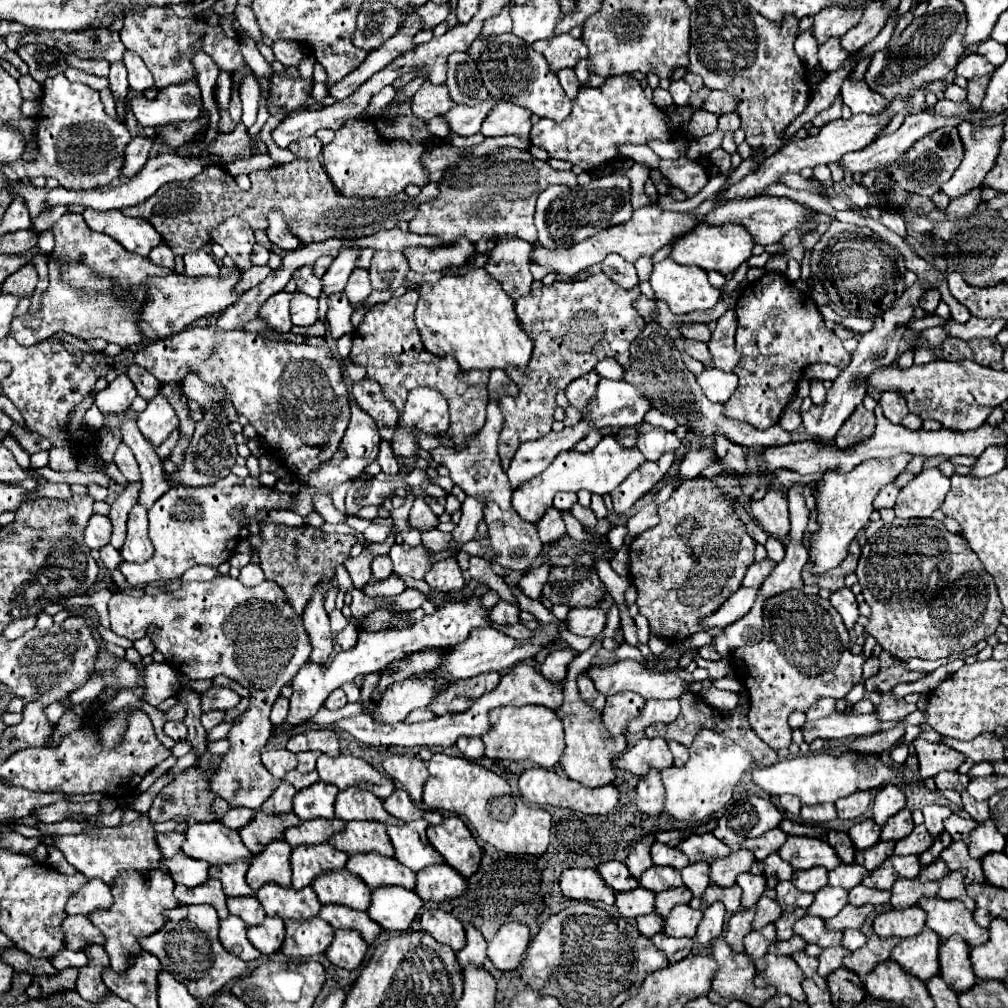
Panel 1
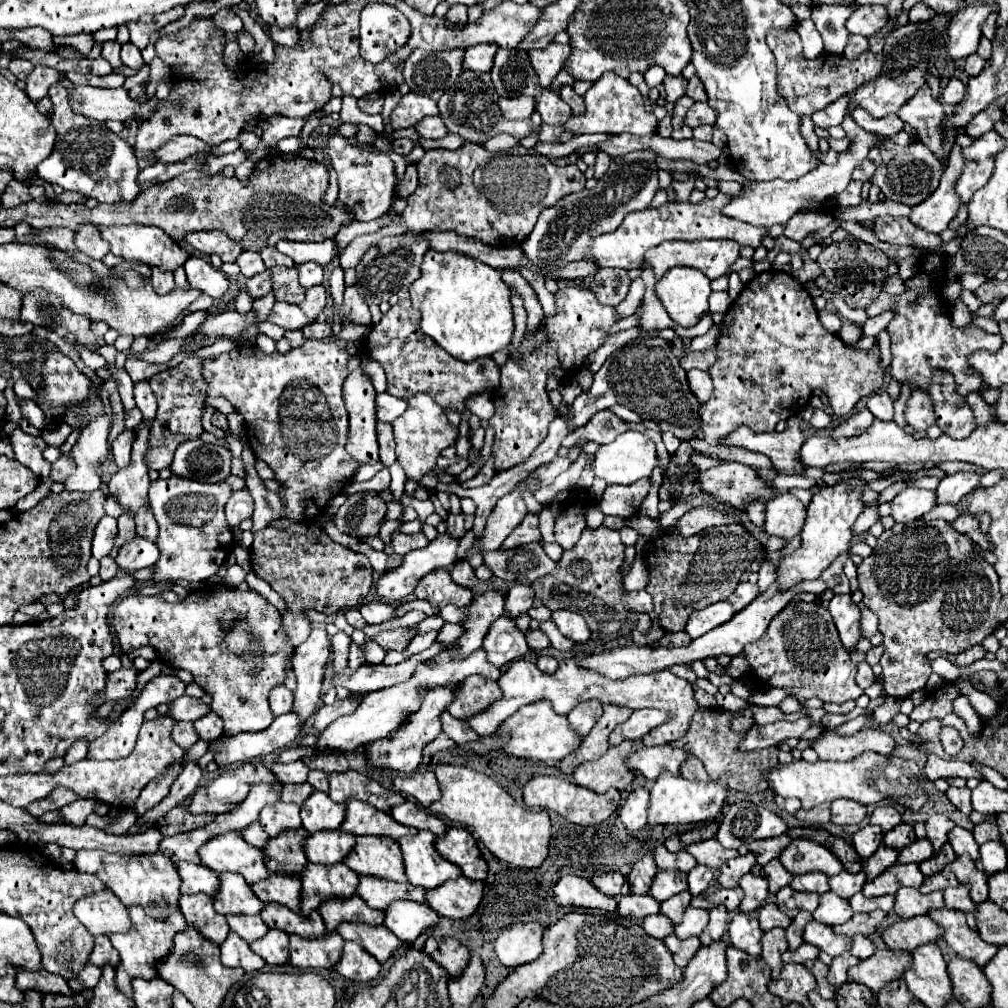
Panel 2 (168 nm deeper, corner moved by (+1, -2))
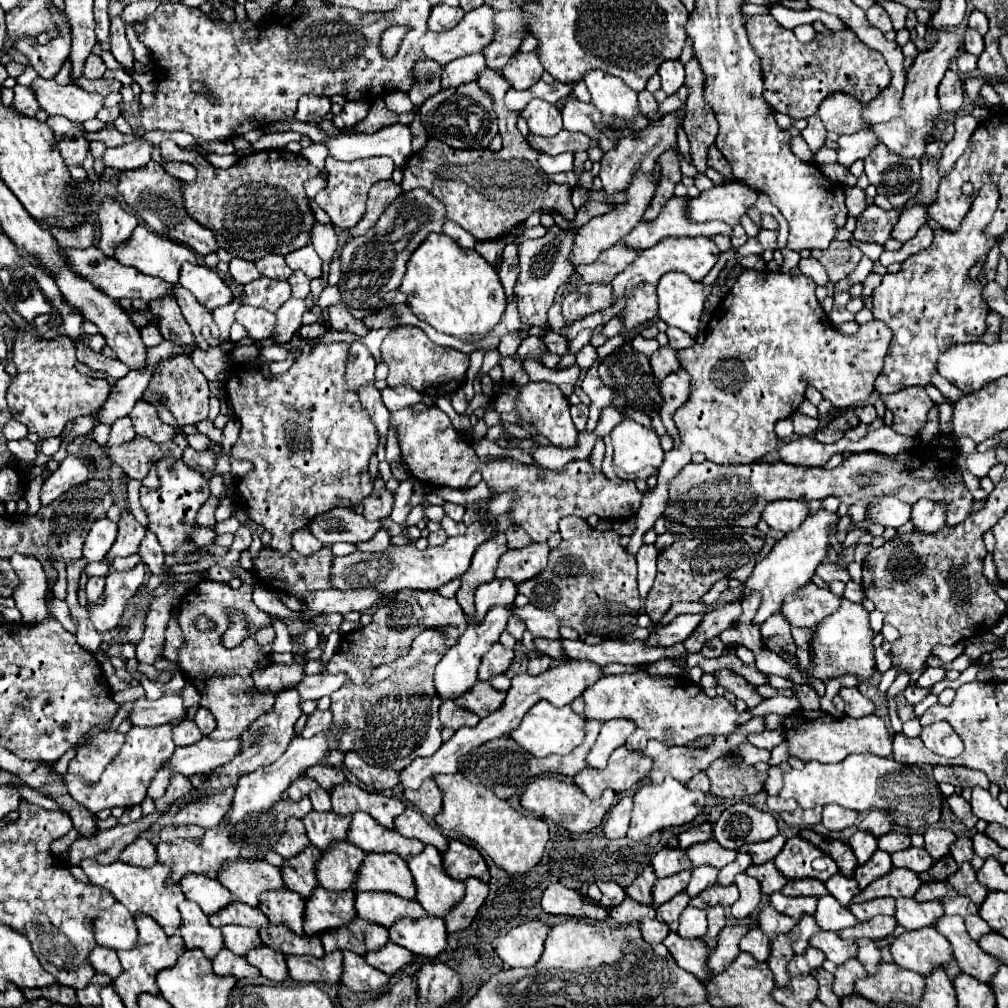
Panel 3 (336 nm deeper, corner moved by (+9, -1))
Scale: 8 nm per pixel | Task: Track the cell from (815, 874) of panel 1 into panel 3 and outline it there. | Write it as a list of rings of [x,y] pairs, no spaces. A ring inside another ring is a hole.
[[[792,879],[786,883],[782,893],[788,897],[822,897],[828,891],[818,879]]]

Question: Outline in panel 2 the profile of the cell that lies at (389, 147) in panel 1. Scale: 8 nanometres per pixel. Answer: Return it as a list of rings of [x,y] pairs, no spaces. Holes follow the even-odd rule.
[[[334,134],[328,140],[326,156],[338,174],[338,186],[340,186],[338,202],[340,204],[354,210],[354,214],[360,222],[380,218],[382,214],[388,212],[388,208],[392,204],[395,186],[394,162],[388,158],[388,154],[366,152],[366,150],[350,144],[350,140],[346,136]]]

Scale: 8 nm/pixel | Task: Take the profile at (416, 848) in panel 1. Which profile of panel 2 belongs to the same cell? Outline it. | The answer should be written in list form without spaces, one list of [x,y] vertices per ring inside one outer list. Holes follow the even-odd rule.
[[[420,830],[416,836],[406,836],[400,840],[400,850],[410,884],[432,888],[446,880],[462,876],[458,866],[436,852],[434,838],[436,836],[430,830]]]

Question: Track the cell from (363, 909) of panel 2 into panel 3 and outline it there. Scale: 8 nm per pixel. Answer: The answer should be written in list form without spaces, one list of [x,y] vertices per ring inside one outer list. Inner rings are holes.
[[[356,917],[350,925],[342,929],[332,929],[332,931],[322,933],[320,939],[326,953],[346,949],[358,955],[378,951],[390,941],[388,929],[382,929],[380,925],[370,925],[368,921],[362,921],[360,917]]]

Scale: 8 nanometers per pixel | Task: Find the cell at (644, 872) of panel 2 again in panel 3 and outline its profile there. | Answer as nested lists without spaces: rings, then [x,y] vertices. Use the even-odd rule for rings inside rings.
[[[650,867],[644,869],[644,871],[636,877],[636,881],[626,889],[626,895],[628,895],[630,899],[638,901],[638,903],[652,905],[652,903],[654,903],[654,899],[652,899],[652,887],[654,887],[656,879],[658,879],[658,877],[654,875],[654,871],[652,871]]]

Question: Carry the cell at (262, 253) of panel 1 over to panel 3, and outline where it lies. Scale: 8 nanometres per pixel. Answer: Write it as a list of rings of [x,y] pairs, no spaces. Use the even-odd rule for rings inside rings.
[[[234,257],[234,259],[230,261],[230,273],[232,273],[232,277],[234,277],[238,283],[242,283],[242,285],[252,283],[254,279],[260,277],[260,273],[258,273],[258,269],[256,269],[256,265],[254,265],[252,261],[242,261],[242,259],[238,259],[238,257]]]

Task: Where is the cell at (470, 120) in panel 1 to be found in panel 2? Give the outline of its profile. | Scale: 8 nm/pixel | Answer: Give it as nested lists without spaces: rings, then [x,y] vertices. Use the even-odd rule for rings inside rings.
[[[440,116],[424,118],[422,122],[416,124],[416,130],[422,138],[444,138],[448,134],[448,128]]]

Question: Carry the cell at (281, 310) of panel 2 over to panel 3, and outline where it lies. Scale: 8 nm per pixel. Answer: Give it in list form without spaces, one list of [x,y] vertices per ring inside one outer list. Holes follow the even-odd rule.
[[[244,305],[236,311],[236,321],[246,329],[250,339],[262,341],[262,339],[270,337],[276,317],[274,317],[274,313],[270,313],[266,309],[256,309],[256,307]]]

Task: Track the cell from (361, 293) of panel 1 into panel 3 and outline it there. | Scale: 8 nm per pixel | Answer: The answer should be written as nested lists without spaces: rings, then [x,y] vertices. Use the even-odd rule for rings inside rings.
[[[342,303],[338,305],[332,305],[328,309],[328,319],[330,319],[330,329],[332,331],[350,331],[350,333],[356,333],[356,335],[366,335],[370,329],[362,323],[362,319],[356,319],[352,317]]]

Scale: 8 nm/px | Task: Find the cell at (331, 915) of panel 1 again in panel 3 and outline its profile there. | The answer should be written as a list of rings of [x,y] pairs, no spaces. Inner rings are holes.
[[[388,943],[386,949],[382,949],[380,953],[368,953],[364,957],[370,965],[374,965],[386,975],[394,975],[400,969],[414,963],[414,955],[408,949],[402,949],[400,945],[394,945],[394,943]]]

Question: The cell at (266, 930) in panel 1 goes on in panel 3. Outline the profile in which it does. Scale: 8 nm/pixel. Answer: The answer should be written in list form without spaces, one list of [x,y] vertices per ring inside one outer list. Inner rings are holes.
[[[266,945],[258,947],[258,949],[252,949],[248,955],[246,955],[246,961],[260,969],[260,973],[268,979],[268,981],[274,981],[274,983],[282,983],[286,977],[288,977],[288,967],[286,967],[286,961],[282,957],[282,953],[274,953],[274,949],[266,949]]]

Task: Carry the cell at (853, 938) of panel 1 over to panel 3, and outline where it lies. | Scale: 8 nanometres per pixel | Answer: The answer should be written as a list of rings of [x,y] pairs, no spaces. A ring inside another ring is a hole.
[[[862,939],[862,941],[858,941],[858,943],[860,943],[858,961],[866,967],[868,973],[876,973],[876,971],[878,971],[876,967],[882,963],[882,953],[880,953],[880,949],[878,949],[876,943],[870,941],[870,939]]]

